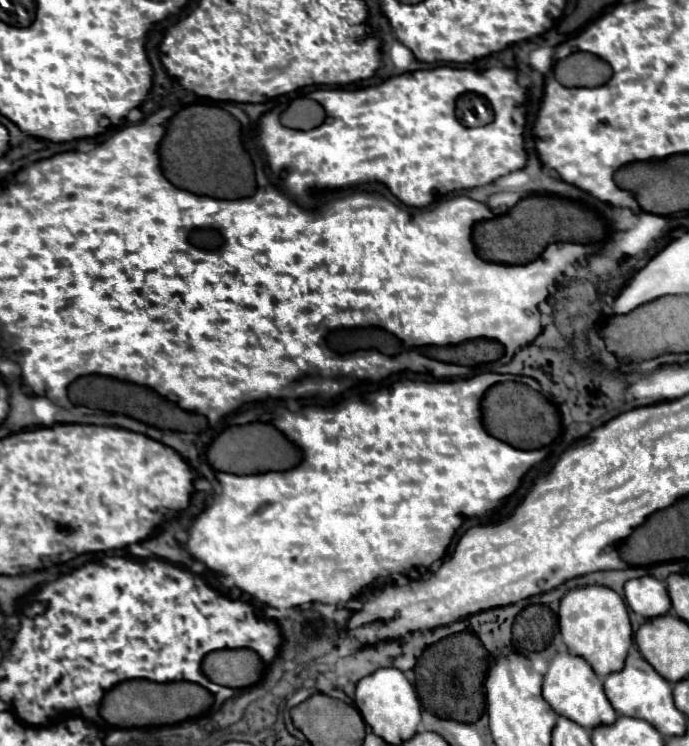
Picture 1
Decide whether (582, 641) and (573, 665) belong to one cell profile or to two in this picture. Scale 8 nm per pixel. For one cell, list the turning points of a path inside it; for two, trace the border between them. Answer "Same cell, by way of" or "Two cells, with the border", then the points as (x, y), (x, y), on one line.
Two cells, with the border (569, 652), (583, 658), (591, 666), (593, 672), (598, 677), (603, 678)

